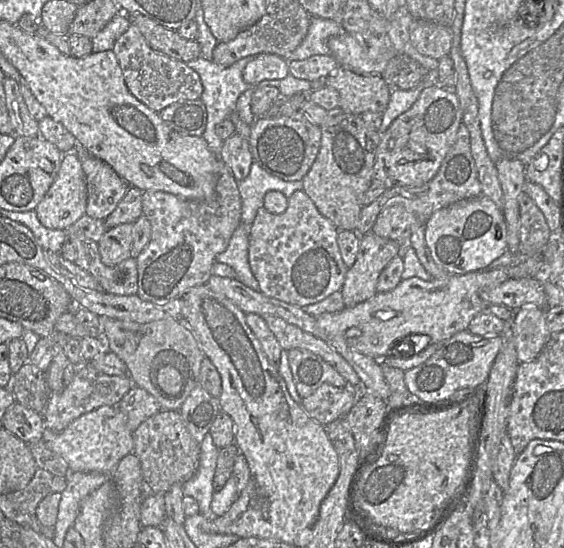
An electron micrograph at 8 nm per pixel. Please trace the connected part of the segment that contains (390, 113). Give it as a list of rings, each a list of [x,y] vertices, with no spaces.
[[[429,71],[413,89],[401,90],[394,88],[391,92],[387,107],[382,113],[382,121],[378,132],[383,134],[396,117],[407,111],[414,104],[421,91],[428,85],[438,85],[437,71]]]

